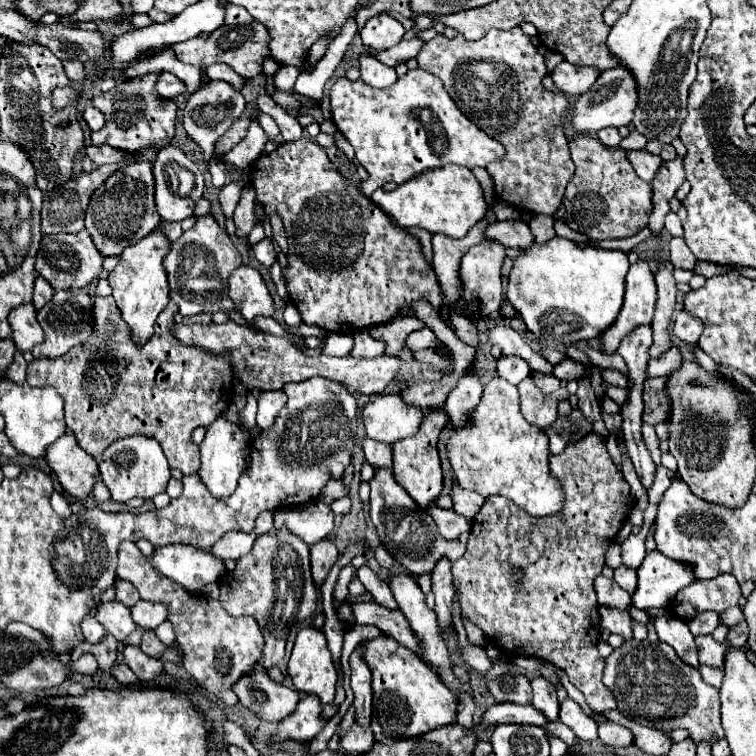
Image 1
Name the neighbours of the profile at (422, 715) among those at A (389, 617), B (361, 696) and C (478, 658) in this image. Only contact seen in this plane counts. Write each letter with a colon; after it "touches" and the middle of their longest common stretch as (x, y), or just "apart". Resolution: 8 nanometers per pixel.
A: touches (402, 644)
B: touches (371, 682)
C: apart

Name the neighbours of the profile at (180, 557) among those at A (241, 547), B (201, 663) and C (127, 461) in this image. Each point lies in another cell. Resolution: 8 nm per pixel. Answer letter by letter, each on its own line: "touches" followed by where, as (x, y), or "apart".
A: touches (217, 555)
B: touches (170, 578)
C: apart

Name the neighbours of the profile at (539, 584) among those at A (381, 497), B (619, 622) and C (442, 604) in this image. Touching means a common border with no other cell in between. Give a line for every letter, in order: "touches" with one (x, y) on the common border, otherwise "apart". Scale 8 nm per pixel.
A: touches (462, 554)
B: touches (599, 617)
C: touches (452, 577)

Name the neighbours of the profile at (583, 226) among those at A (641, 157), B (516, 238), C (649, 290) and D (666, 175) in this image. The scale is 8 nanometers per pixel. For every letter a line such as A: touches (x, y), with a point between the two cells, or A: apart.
A: touches (634, 169)
B: apart
C: apart
D: touches (652, 203)

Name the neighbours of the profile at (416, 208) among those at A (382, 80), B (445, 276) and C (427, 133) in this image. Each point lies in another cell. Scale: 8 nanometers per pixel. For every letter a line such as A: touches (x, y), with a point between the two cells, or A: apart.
A: apart
B: touches (467, 233)
C: touches (436, 167)

